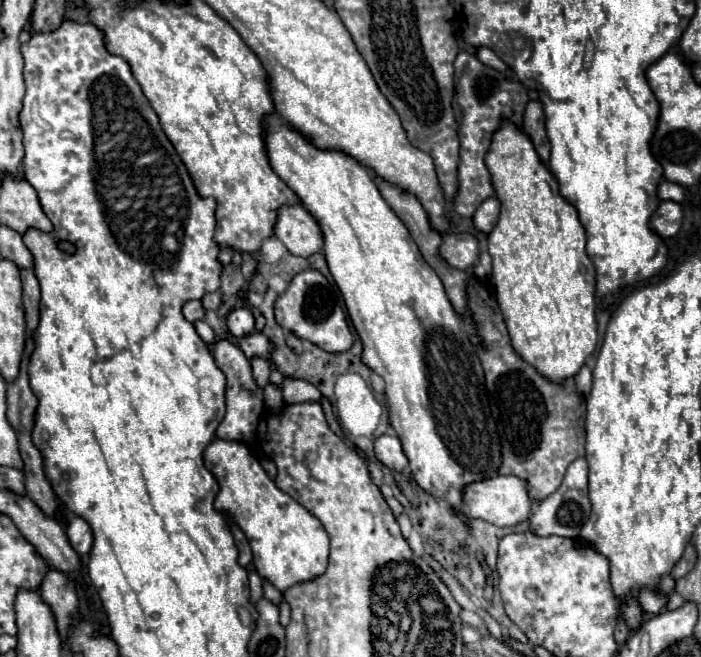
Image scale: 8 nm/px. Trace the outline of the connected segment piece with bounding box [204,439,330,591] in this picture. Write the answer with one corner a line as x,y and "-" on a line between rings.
214,439
204,451
204,463
220,485
214,501
216,509
228,515
244,531
254,555
254,567
262,579
278,591
286,591
296,583
324,575
328,567
330,541
322,523
276,487
256,457
252,455
250,459
250,449
244,443

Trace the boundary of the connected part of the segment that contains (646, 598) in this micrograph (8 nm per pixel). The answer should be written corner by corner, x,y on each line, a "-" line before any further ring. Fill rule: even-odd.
644,587
644,591
642,589
638,591
638,603
640,603
640,607
642,607
644,613
656,615
656,613
660,613
664,609
666,597
664,595
656,595
654,591
650,591
650,589

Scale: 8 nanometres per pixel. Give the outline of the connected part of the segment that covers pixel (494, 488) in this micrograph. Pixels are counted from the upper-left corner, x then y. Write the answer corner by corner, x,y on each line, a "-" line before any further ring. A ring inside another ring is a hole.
498,475
492,479
484,479
480,483
472,483
464,491
466,515
472,519
484,519
496,527
514,527
522,521
528,521
532,515
532,499
526,489
526,481
512,475

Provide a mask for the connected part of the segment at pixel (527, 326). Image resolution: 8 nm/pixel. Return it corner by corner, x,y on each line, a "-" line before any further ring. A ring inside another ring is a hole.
504,123
492,137
486,155
486,167
492,175
496,197
502,203
500,219
488,235
488,251
492,257
492,285
502,311
514,351
532,365
540,375
556,385
576,377
598,343
594,281
596,271
586,255
586,233
578,221
576,209
562,199
554,175
544,167
534,151
528,135
512,123

